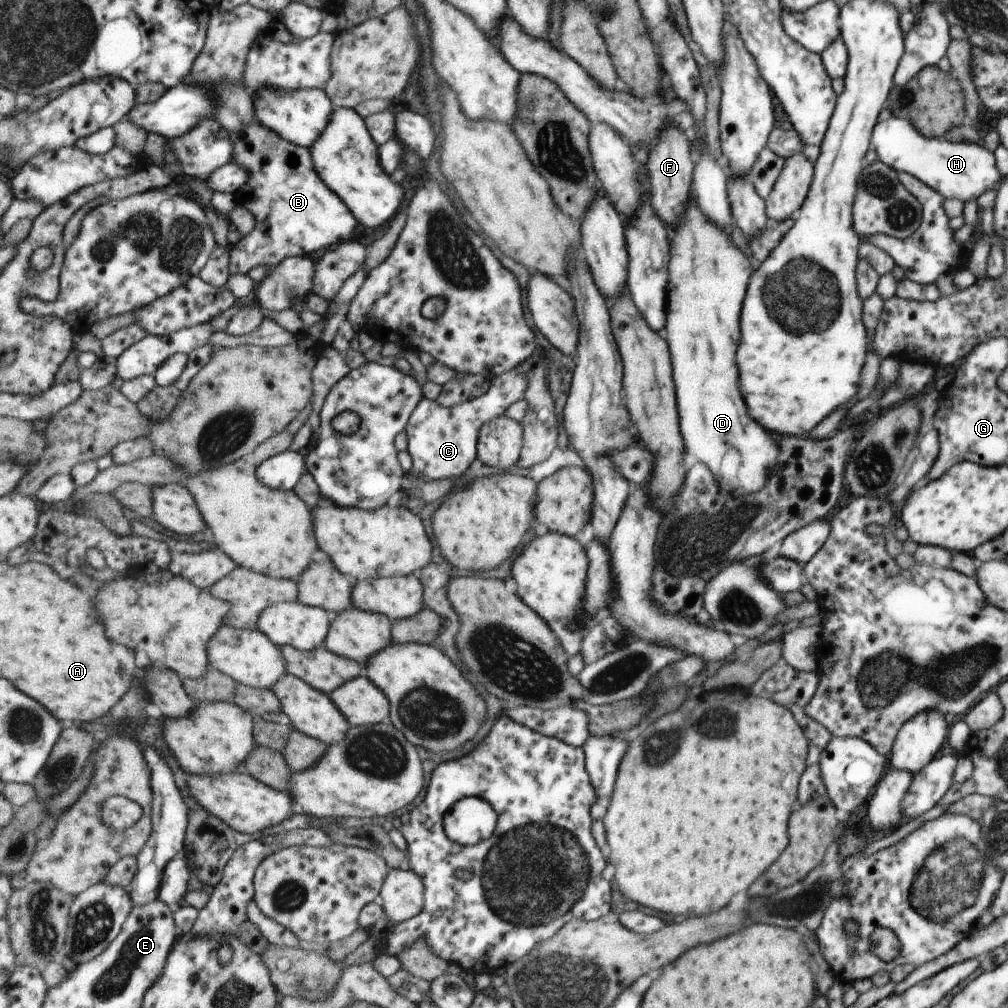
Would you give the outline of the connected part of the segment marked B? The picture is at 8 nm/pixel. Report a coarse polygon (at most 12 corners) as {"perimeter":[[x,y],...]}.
{"perimeter":[[259,122],[230,133],[249,275],[353,241],[354,211],[311,151]]}

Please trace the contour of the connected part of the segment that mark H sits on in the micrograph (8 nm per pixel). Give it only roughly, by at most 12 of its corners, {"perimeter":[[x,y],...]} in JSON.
{"perimeter":[[874,125],[877,160],[962,205],[1001,182],[982,144]]}

